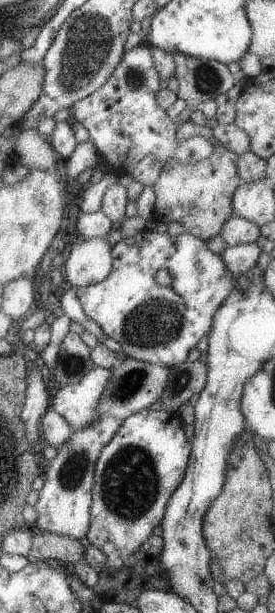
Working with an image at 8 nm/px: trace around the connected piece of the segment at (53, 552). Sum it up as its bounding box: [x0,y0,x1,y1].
[26,526,84,565]

